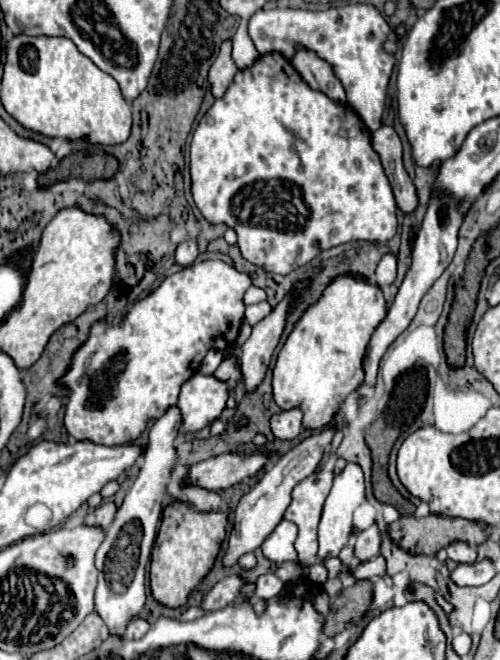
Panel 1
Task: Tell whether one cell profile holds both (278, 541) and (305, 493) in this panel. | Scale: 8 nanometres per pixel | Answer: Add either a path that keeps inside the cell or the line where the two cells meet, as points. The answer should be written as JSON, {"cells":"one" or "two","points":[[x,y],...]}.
{"cells":"two","points":[[283,518],[287,519],[288,521],[292,521],[292,523],[295,523],[297,525],[297,539],[295,540],[295,548],[298,556],[297,561]]}

